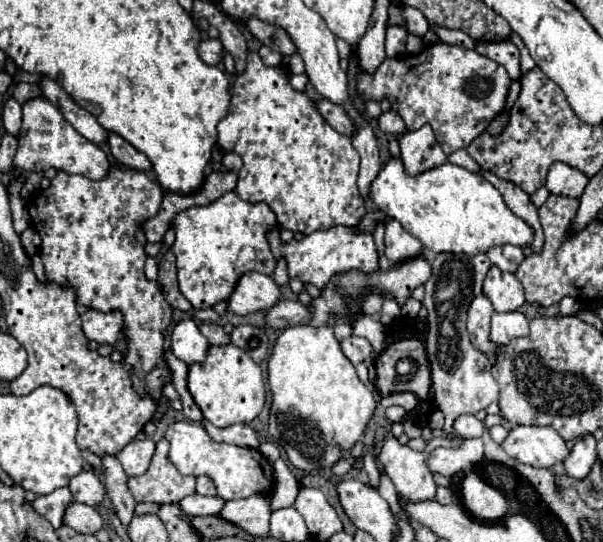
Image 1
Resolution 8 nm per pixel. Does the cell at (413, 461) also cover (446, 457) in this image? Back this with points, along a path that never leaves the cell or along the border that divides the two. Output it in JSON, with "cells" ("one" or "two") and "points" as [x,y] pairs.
{"cells":"two","points":[[434,475],[432,474],[432,472],[430,472],[429,467],[426,467],[426,457],[435,448],[444,447],[457,449],[463,444],[464,439]]}

